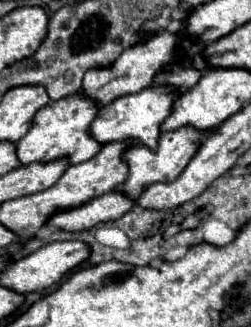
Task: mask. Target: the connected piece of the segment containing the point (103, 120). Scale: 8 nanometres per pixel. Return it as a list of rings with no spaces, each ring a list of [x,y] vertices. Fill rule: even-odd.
[[[148,86],[136,94],[120,96],[108,106],[98,108],[98,114],[92,120],[88,132],[100,144],[130,140],[132,146],[148,146],[150,150],[154,150],[160,136],[160,122],[164,122],[164,118],[172,112],[172,102],[176,100],[176,96],[178,96],[176,88],[162,86]]]

